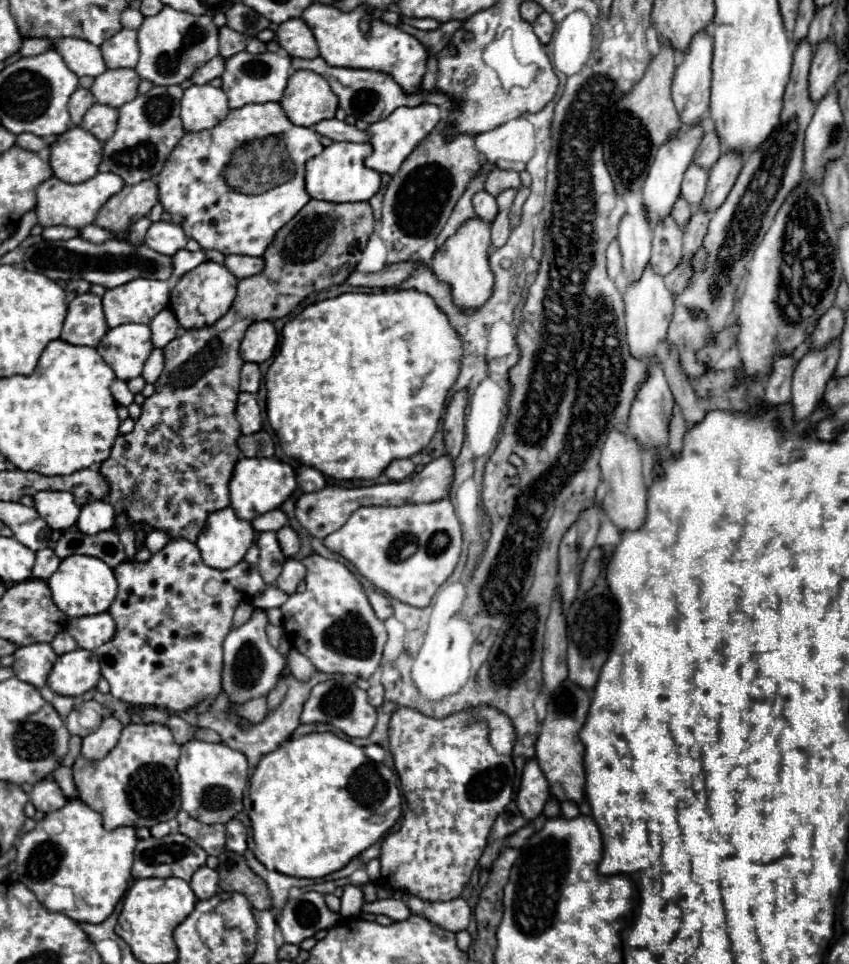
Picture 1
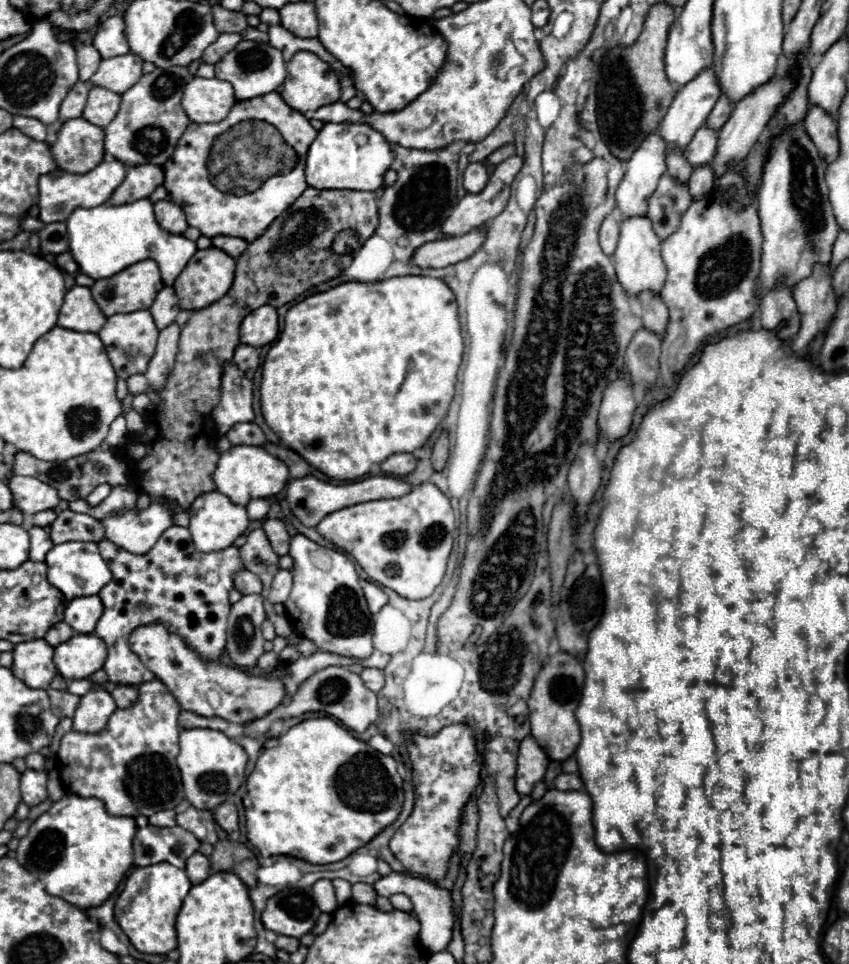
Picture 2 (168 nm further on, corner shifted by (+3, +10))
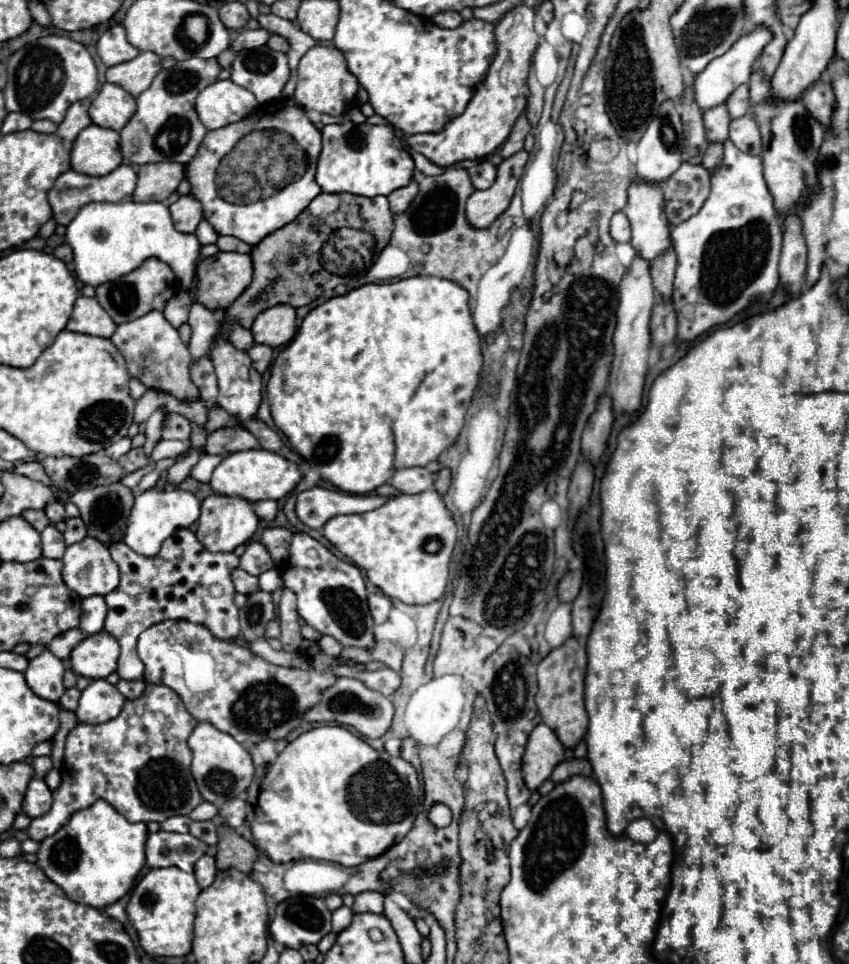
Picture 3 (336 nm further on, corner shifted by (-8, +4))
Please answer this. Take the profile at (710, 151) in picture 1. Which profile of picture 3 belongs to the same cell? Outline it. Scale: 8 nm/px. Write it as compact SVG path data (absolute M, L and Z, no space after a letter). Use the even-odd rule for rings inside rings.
M741 84L733 90L733 94L727 98L727 108L729 108L731 118L741 118L743 114L747 114L751 110L749 84Z

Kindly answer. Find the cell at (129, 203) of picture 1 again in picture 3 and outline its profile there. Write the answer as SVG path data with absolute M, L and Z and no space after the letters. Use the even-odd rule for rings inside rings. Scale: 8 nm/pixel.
M149 162L139 166L139 182L133 192L135 202L165 200L177 190L185 178L185 164L179 162Z

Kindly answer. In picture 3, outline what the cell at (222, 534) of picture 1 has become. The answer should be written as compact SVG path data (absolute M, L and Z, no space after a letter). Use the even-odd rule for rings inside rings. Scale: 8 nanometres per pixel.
M211 494L201 502L201 516L199 516L199 528L197 538L207 546L211 552L233 552L239 544L249 542L249 538L255 534L259 524L257 514L249 506L247 500L239 496L223 496L223 494Z

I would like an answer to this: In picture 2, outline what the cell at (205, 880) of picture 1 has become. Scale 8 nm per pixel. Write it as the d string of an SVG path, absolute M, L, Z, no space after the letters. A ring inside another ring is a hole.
M200 852L192 854L188 858L188 862L186 862L186 874L188 874L192 884L202 884L212 874L210 860L204 854L200 854Z

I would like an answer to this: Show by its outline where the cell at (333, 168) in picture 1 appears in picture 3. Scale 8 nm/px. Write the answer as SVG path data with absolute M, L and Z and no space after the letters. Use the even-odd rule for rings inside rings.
M367 122L353 124L327 124L321 130L323 150L317 162L317 184L323 192L349 192L359 196L389 196L393 190L403 188L413 178L413 158L405 144L395 136L393 128L387 124L371 126Z

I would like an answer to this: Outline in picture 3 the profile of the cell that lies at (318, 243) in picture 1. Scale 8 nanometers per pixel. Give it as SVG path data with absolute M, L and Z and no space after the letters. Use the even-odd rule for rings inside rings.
M321 192L301 214L295 218L295 222L289 222L287 226L275 230L263 242L253 246L251 258L253 258L253 282L249 288L235 300L233 306L227 308L227 314L235 320L239 320L245 328L251 328L251 322L261 314L263 310L277 306L277 304L289 304L293 308L311 304L317 300L325 290L335 288L337 284L345 284L347 278L339 278L335 274L327 274L323 266L319 266L319 250L323 242L329 238L333 230L339 230L343 226L351 226L357 230L367 230L375 236L375 250L381 252L393 234L393 214L389 210L389 202L385 196L365 198L365 196L353 196L353 194L327 194Z

